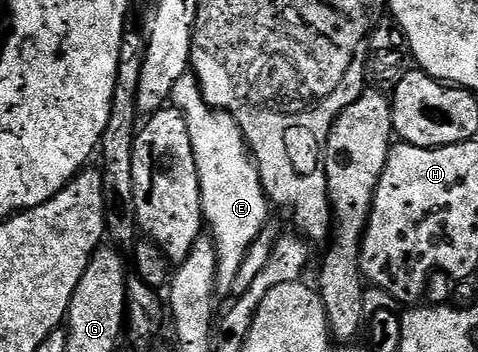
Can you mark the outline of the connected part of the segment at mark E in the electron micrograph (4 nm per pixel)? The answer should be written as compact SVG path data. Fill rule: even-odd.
M188 72L181 76L181 80L177 80L177 84L173 84L170 101L183 113L185 124L188 125L189 140L192 141L193 156L196 158L203 221L216 252L214 297L227 300L232 297L233 280L245 260L246 252L269 222L269 199L237 120L233 120L233 116L226 110L208 106L194 74Z

